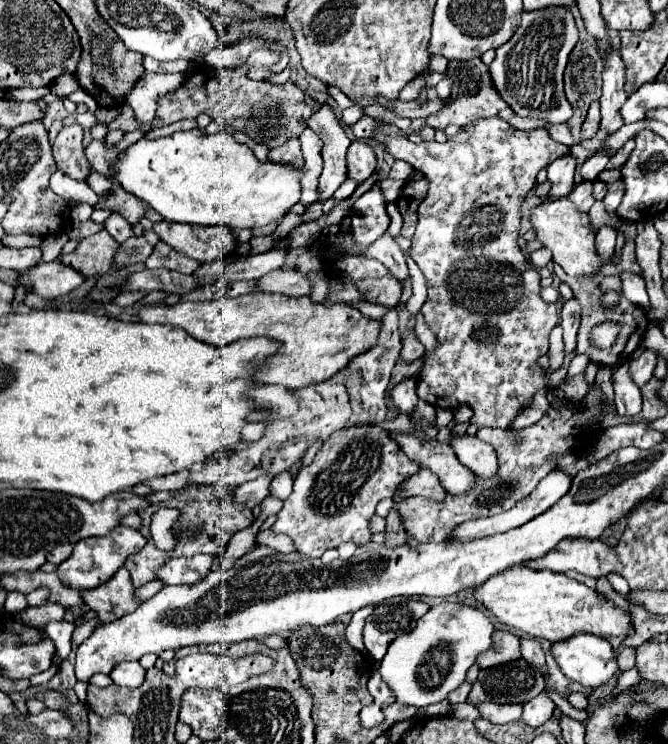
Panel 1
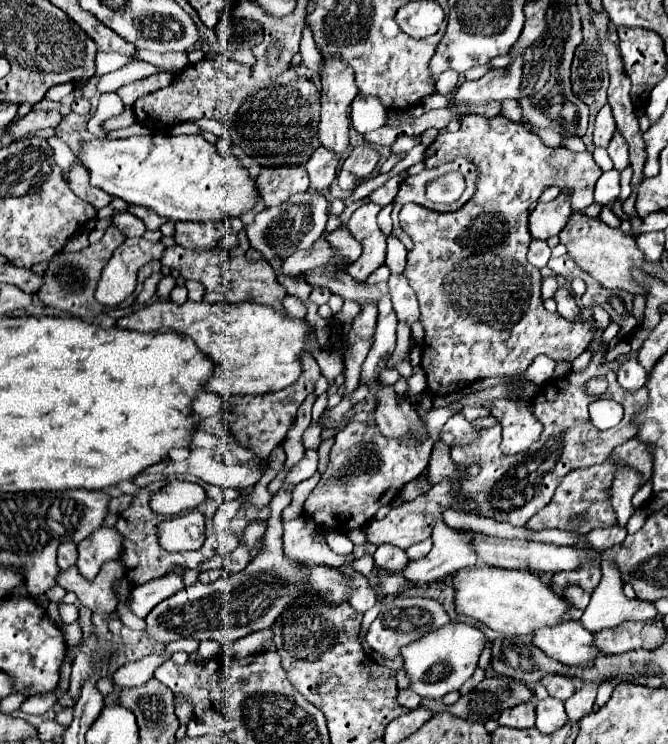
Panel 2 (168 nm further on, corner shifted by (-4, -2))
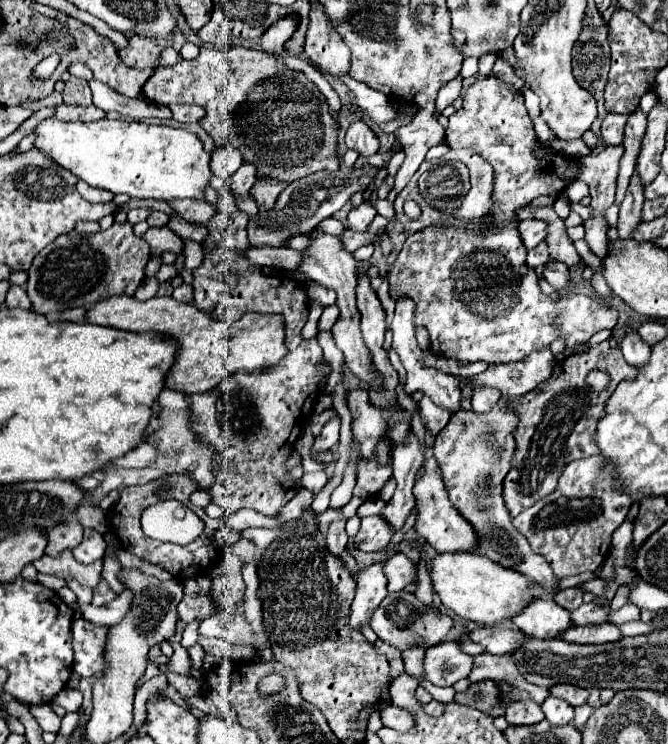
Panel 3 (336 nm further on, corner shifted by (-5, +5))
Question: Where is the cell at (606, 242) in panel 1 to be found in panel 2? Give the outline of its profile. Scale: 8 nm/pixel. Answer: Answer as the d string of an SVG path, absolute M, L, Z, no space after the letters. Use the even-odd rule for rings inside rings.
M604 205L599 218L609 226L619 228L621 225L621 220L616 217L611 205Z

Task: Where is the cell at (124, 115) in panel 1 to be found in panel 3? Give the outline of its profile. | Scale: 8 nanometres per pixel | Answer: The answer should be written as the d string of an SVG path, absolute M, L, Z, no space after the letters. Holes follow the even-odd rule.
M201 47L201 59L182 59L177 65L173 67L160 67L155 70L154 74L148 79L143 86L143 95L149 103L155 103L155 105L177 105L177 103L195 103L195 105L201 105L205 109L205 117L201 119L203 123L203 129L207 129L207 133L217 141L217 145L223 145L225 139L229 145L237 147L243 155L243 161L245 163L253 163L257 167L257 177L273 177L273 179L279 179L279 181L297 181L301 177L307 177L307 175L313 175L317 171L337 171L339 169L339 161L335 159L337 155L337 131L335 131L335 121L329 113L329 105L327 105L327 99L325 95L317 89L317 85L307 79L301 71L293 71L285 65L281 65L279 61L275 61L271 55L263 53L263 51L255 51L255 49L247 49L247 47L229 47L229 49L217 49L217 47Z

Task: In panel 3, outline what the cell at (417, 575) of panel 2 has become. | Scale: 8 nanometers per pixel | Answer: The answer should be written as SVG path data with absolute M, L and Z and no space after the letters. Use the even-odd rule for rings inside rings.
M397 553L385 563L385 575L389 577L389 593L403 591L417 579L417 565L403 553Z

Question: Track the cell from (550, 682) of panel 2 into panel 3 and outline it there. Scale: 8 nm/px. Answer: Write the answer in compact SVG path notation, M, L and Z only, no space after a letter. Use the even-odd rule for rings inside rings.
M569 683L553 685L549 691L551 691L553 695L557 695L557 697L561 697L561 699L569 701L573 707L577 707L577 705L585 703L585 701L587 701L587 697L589 697L589 693L587 693L585 689L581 689L581 687L577 687L577 685L569 685Z

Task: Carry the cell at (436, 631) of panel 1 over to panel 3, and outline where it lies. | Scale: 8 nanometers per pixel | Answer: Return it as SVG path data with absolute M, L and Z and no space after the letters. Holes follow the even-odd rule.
M441 641L425 649L423 669L427 681L449 687L471 673L473 657L461 649L461 641Z

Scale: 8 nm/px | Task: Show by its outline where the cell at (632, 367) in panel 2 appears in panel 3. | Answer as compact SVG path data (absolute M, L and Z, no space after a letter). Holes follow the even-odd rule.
M629 333L623 337L621 341L621 351L623 351L623 357L629 365L641 369L643 365L647 365L649 357L651 357L651 347L645 345L645 341L641 341L641 337L637 333Z

